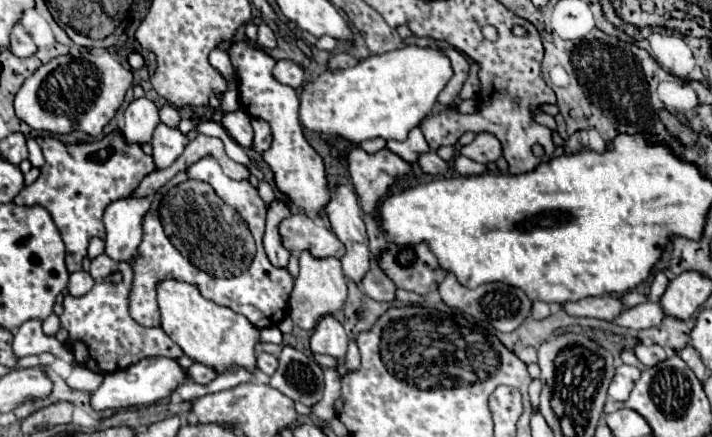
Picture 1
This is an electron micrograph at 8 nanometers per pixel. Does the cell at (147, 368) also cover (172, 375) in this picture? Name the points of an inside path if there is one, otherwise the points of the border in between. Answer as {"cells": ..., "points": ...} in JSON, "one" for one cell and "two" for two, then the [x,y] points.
{"cells":"one","points":[[161,368]]}

